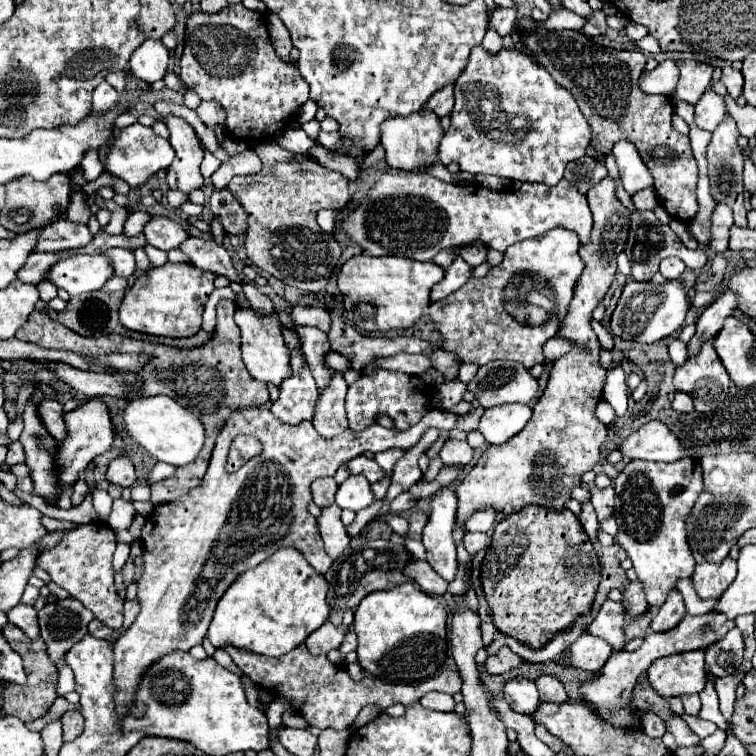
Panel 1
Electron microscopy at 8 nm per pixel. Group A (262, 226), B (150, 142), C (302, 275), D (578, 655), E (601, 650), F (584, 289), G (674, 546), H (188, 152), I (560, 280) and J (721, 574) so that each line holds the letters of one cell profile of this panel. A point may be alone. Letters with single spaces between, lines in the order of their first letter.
A C
B
D E
F
G
H
I
J

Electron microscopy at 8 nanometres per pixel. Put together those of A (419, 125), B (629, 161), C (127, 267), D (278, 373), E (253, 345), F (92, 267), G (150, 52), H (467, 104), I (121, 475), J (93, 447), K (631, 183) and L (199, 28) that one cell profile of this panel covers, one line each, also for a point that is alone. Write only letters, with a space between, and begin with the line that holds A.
A
B K
C
D E
F
G
H
I
J
L

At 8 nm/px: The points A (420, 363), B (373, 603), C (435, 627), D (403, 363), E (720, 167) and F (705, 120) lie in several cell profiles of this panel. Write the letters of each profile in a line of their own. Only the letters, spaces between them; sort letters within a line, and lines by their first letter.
A D
B C
E
F

